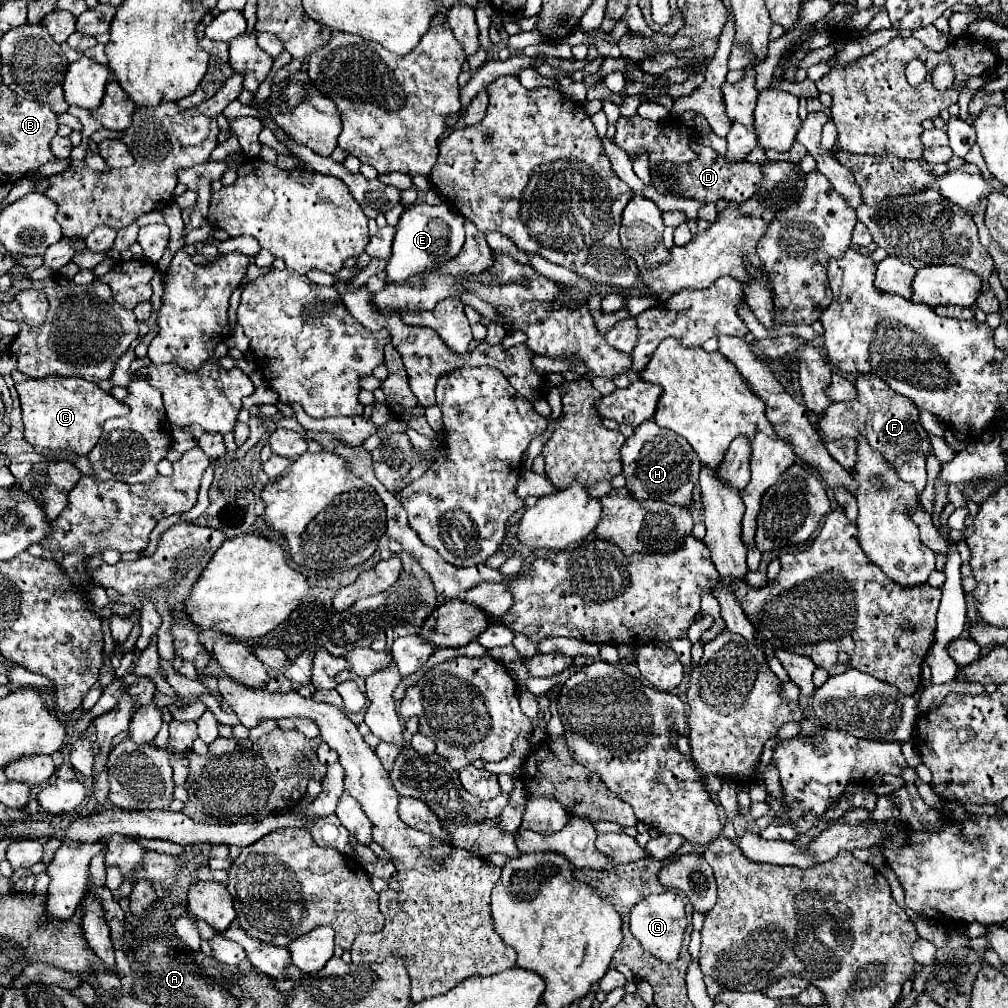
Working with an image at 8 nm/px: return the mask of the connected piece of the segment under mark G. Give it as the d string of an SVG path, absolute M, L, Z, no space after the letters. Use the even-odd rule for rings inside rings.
M667 891L665 895L649 895L631 909L631 917L629 917L631 935L645 947L645 951L649 951L653 957L657 957L663 963L673 963L679 957L685 927L687 927L685 903L673 891Z

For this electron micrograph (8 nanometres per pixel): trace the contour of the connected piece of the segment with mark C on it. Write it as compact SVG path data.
M27 379L15 383L15 389L21 399L27 443L51 451L73 449L77 455L87 455L91 447L97 445L103 423L111 417L121 417L129 413L129 407L123 401L117 401L111 393L85 379Z

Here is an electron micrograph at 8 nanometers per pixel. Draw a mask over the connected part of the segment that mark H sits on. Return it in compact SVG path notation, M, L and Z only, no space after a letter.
M645 421L635 429L635 435L621 447L623 473L627 477L627 489L635 499L659 499L671 505L685 505L685 483L697 481L701 461L693 455L693 449L677 433L659 427L655 421Z

